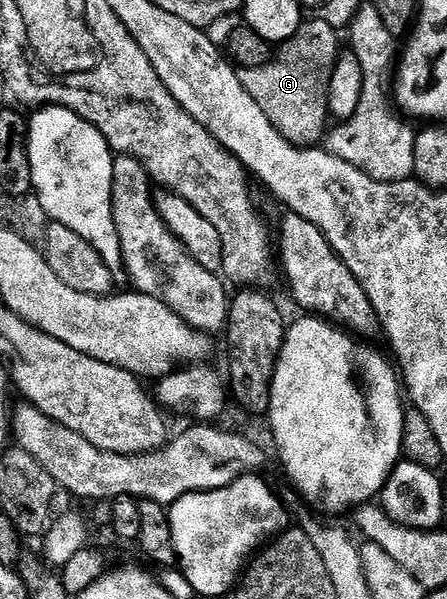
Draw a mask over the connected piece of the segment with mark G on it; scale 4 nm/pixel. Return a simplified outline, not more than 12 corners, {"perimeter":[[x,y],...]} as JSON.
{"perimeter":[[308,20],[251,69],[250,96],[293,147],[325,137],[339,53]]}

